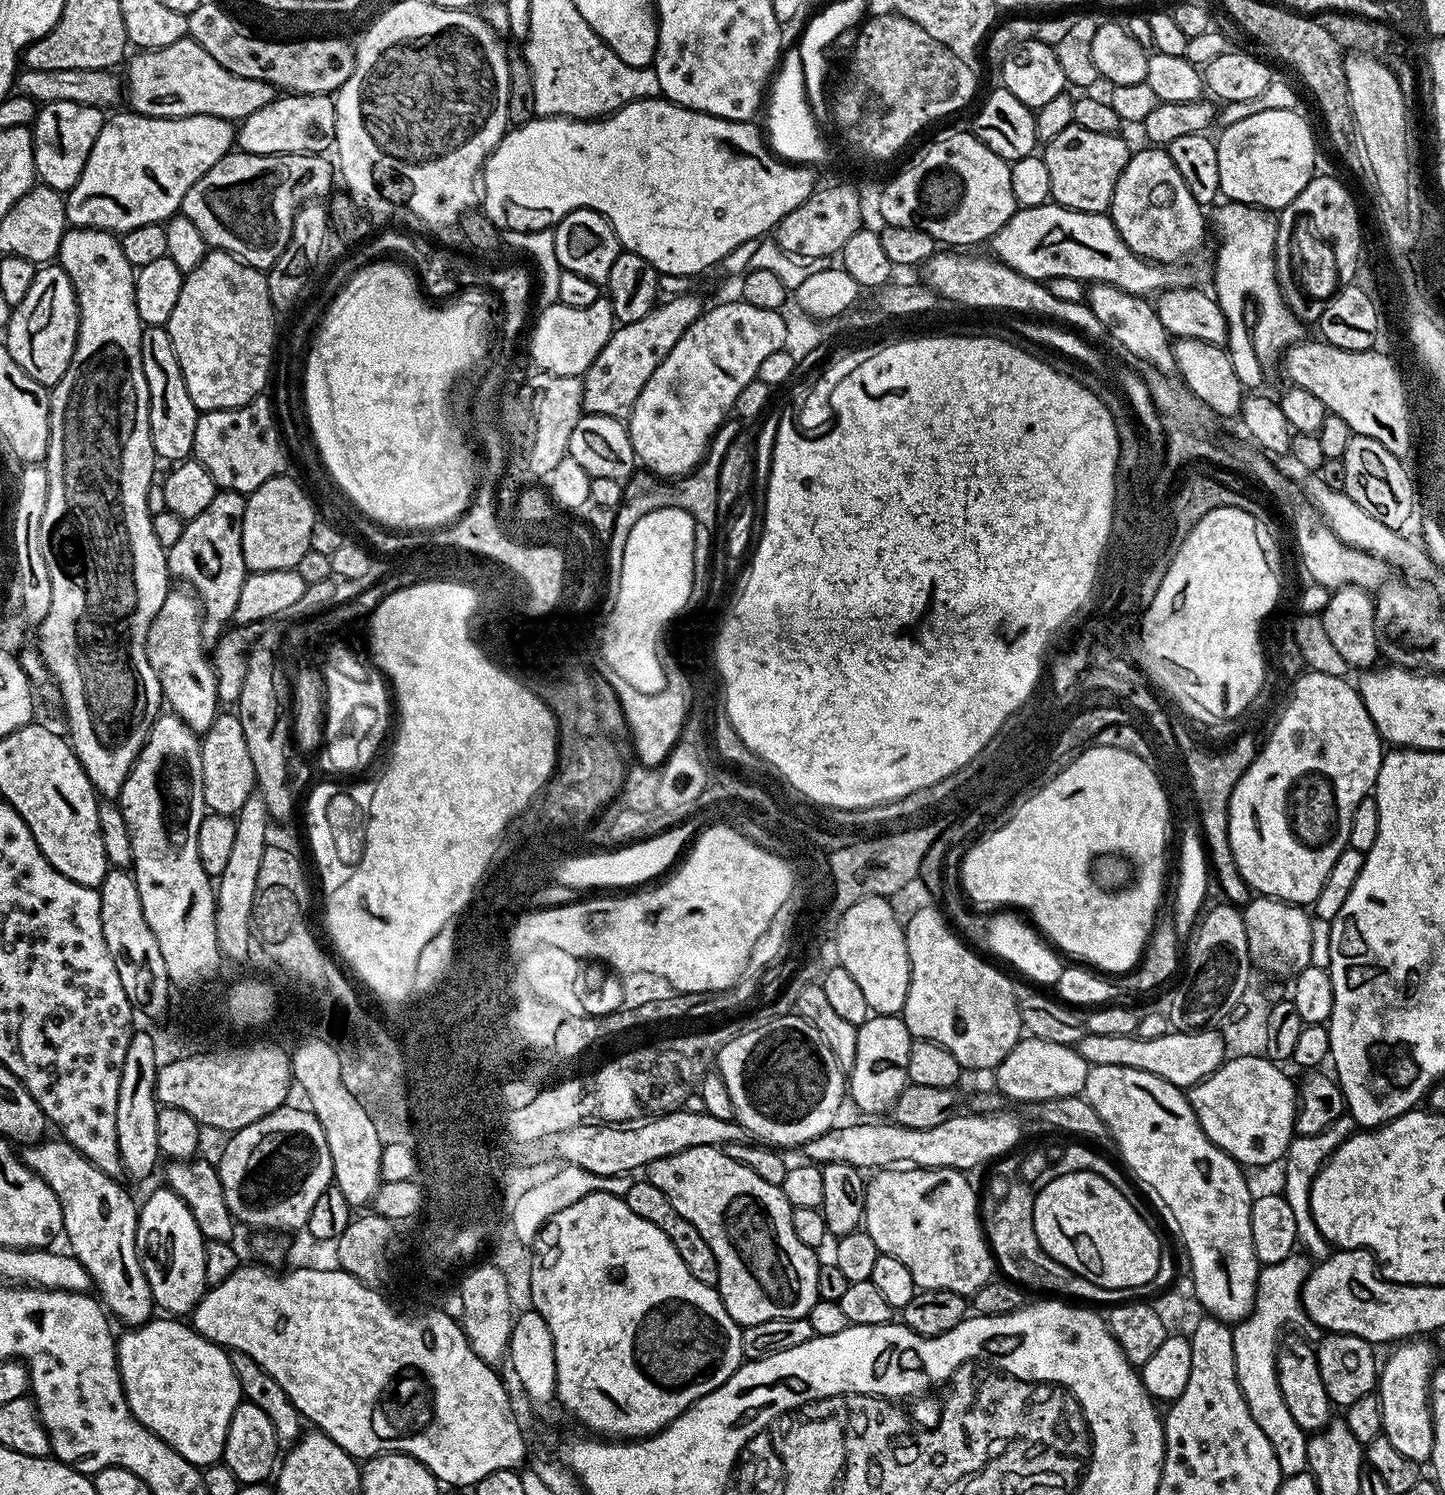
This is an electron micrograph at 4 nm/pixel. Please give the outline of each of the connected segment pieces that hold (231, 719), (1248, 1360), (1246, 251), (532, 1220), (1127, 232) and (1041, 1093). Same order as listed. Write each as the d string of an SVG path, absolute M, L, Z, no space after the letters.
M221 711L214 718L210 730L202 734L200 757L202 758L202 798L208 812L235 817L246 806L246 798L256 792L254 762L250 762L250 750L246 746L246 734L242 734L242 722L235 711Z
M1293 1254L1282 1262L1263 1265L1260 1277L1256 1280L1256 1297L1252 1303L1252 1310L1232 1328L1236 1377L1240 1389L1248 1397L1250 1414L1254 1414L1254 1422L1258 1422L1262 1434L1270 1438L1270 1446L1274 1446L1274 1454L1284 1476L1293 1476L1307 1469L1308 1436L1299 1428L1298 1423L1294 1422L1282 1390L1279 1389L1276 1351L1280 1346L1282 1333L1288 1328L1287 1324L1309 1323L1308 1315L1302 1307L1302 1293L1309 1271L1310 1260L1304 1254Z
M1228 200L1217 203L1211 209L1210 228L1216 231L1212 294L1223 312L1250 298L1256 309L1256 318L1250 329L1258 362L1263 366L1269 366L1275 360L1277 363L1293 344L1305 339L1304 324L1288 309L1284 292L1280 289L1280 280L1276 277L1277 217L1269 209L1259 208L1257 204Z
M564 1164L557 1172L552 1172L549 1176L548 1173L541 1175L538 1186L526 1190L522 1194L522 1198L511 1204L512 1219L510 1219L510 1225L524 1245L531 1245L532 1241L536 1239L536 1235L540 1233L545 1219L556 1214L558 1210L564 1210L566 1206L574 1206L574 1202L578 1202L578 1198L586 1198L586 1194L594 1194L595 1192L605 1192L624 1197L626 1190L630 1190L632 1181L633 1177L628 1174L599 1176L590 1170L582 1170L577 1164Z
M1144 146L1141 152L1133 151L1128 158L1127 166L1122 170L1118 182L1114 186L1110 215L1122 242L1130 246L1135 256L1157 264L1180 264L1204 240L1206 232L1205 209L1186 190L1186 182L1182 182L1182 174L1178 174L1178 166L1160 146Z
M1028 1036L1021 1038L1014 1050L1010 1050L1010 1054L1006 1054L1006 1058L1002 1058L1000 1065L994 1069L995 1087L1001 1097L1008 1099L1009 1096L1019 1102L1079 1096L1086 1086L1089 1067L1073 1045L1046 1042L1037 1036Z

